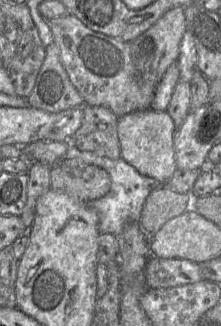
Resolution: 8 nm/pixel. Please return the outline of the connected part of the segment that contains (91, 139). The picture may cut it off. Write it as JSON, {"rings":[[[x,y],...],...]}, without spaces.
{"rings":[[[98,124],[98,129],[73,140],[75,146],[80,151],[89,151],[98,156],[108,157],[110,159],[119,159],[121,157],[121,148],[116,127]]]}

